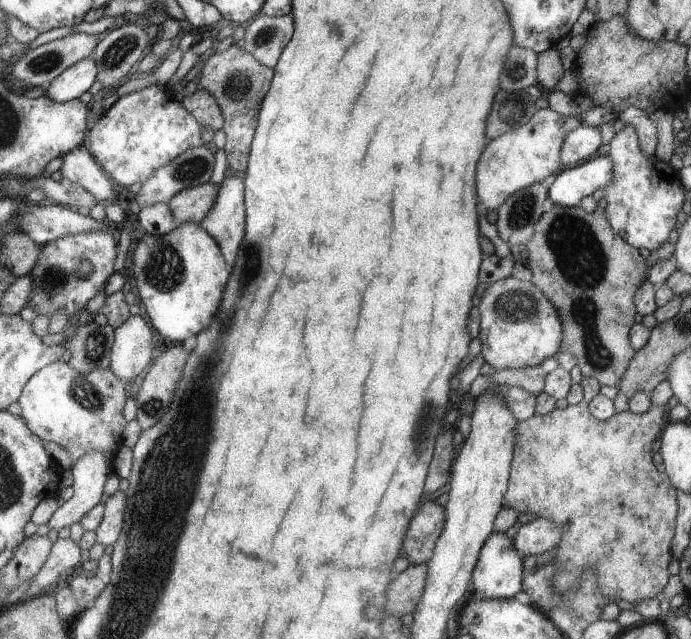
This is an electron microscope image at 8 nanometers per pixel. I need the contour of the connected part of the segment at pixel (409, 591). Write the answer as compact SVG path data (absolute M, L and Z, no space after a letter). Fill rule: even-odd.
M427 563L410 565L406 571L396 574L387 589L386 614L402 617L415 612L427 587L427 575Z

